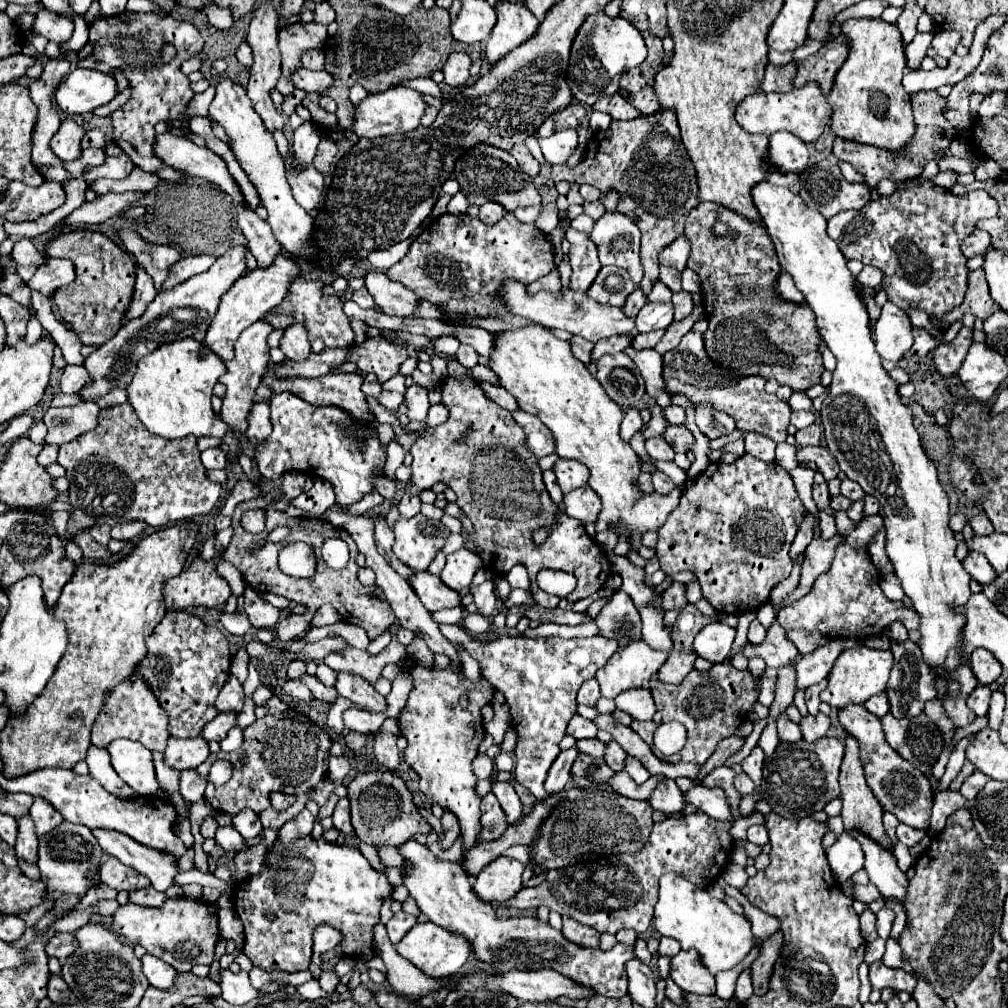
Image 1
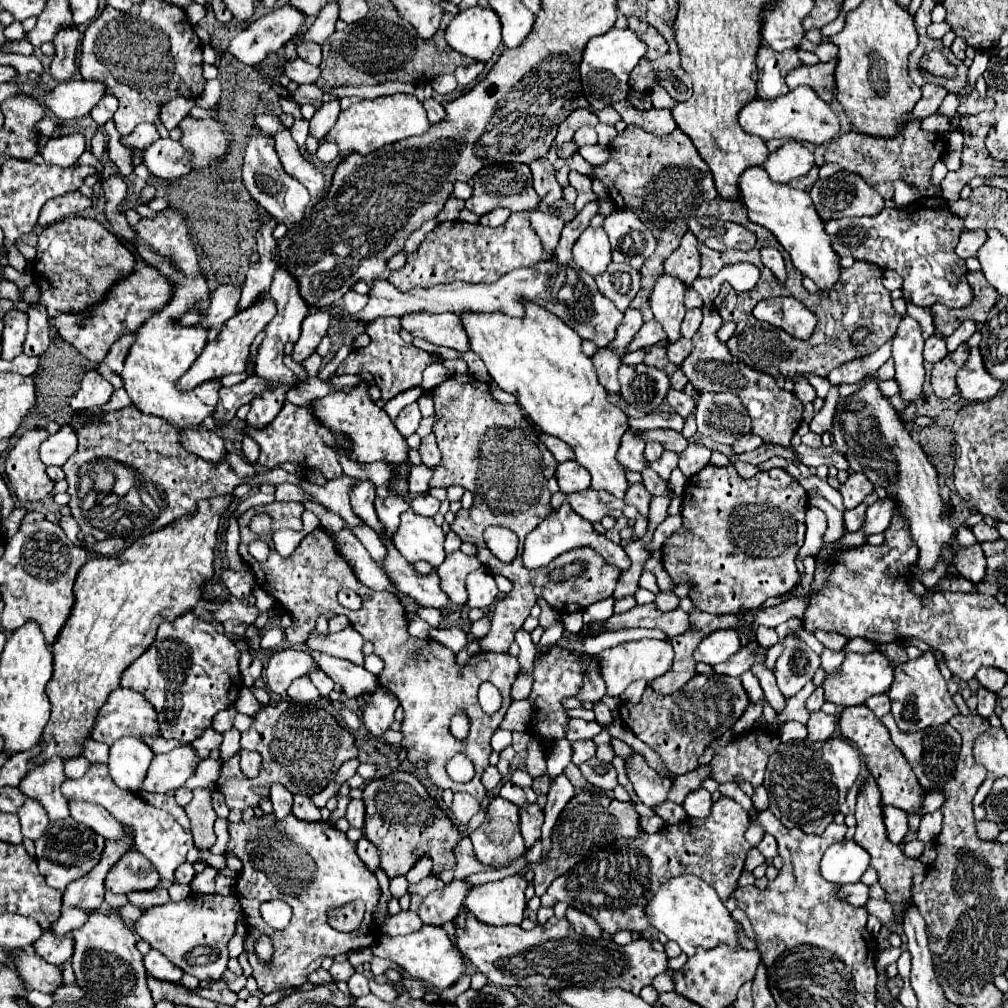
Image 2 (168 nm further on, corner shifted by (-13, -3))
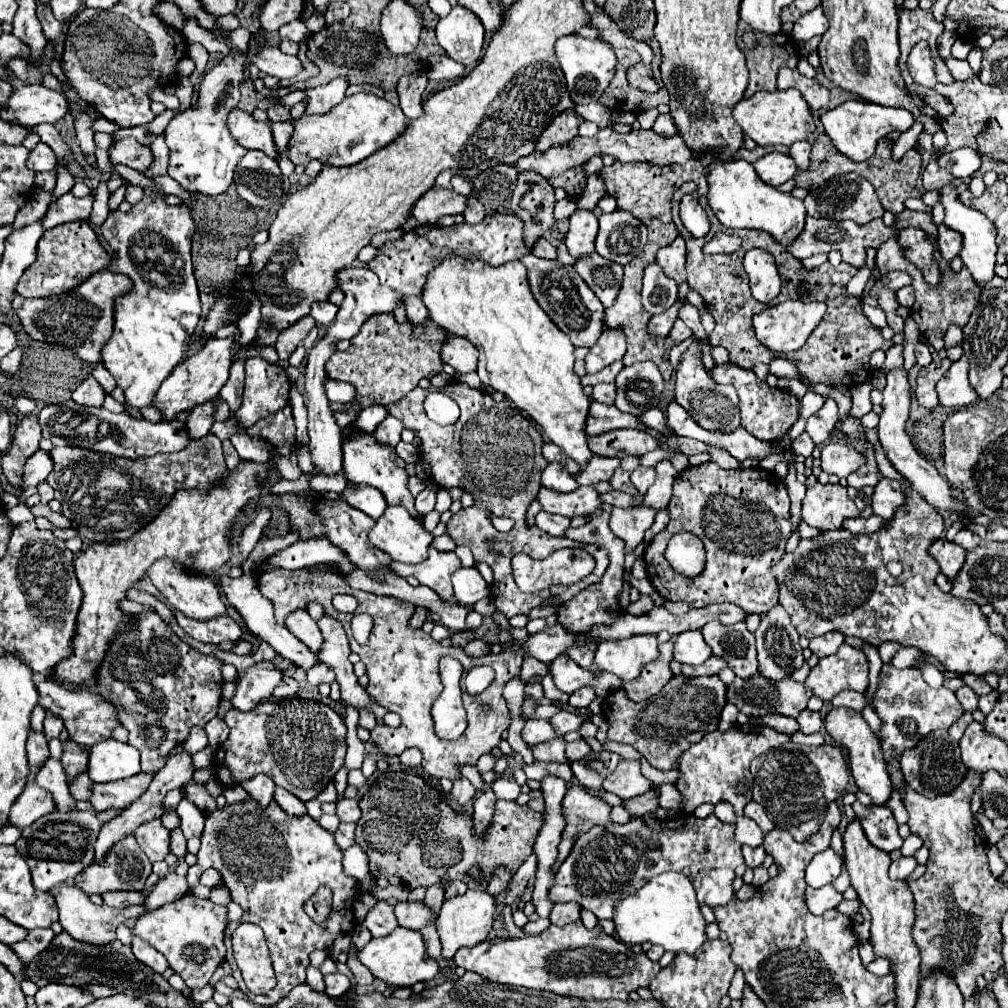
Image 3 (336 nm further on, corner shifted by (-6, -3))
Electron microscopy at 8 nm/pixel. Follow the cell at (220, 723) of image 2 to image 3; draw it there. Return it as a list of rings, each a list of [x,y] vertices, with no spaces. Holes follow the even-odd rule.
[[[194,726],[190,730],[188,740],[182,744],[182,748],[184,750],[190,750],[190,754],[194,754],[194,752],[206,748],[206,746],[208,746],[208,736],[206,736],[206,730],[202,726]]]

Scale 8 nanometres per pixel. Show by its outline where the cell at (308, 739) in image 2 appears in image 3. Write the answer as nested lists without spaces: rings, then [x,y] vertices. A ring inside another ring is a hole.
[[[290,698],[282,702],[262,702],[250,712],[242,712],[236,708],[230,708],[224,716],[230,736],[222,744],[222,752],[216,752],[216,780],[220,784],[242,784],[248,778],[256,774],[270,776],[276,786],[292,792],[294,796],[302,798],[304,802],[316,798],[324,786],[334,778],[334,774],[344,766],[346,756],[346,726],[342,718],[326,704],[316,700],[304,700],[304,698]]]

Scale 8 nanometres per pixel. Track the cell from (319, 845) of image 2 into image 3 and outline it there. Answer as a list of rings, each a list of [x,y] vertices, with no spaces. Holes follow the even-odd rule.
[[[254,800],[238,802],[236,806],[224,806],[206,816],[206,826],[202,832],[202,846],[198,850],[198,864],[190,868],[190,874],[200,876],[206,868],[216,868],[228,886],[232,900],[246,908],[240,921],[229,923],[225,931],[225,961],[232,968],[232,976],[238,988],[258,1006],[276,1004],[294,986],[306,980],[308,954],[314,950],[326,950],[340,934],[350,934],[356,926],[354,922],[354,902],[360,894],[358,882],[342,874],[342,850],[334,842],[334,836],[314,822],[308,814],[290,816],[276,802],[268,808],[254,806]],[[320,886],[330,886],[334,892],[332,916],[326,924],[316,926],[304,912],[304,902],[316,894]],[[242,922],[256,922],[264,934],[270,948],[272,964],[276,970],[278,984],[268,994],[252,994],[242,978],[233,956],[231,936]]]

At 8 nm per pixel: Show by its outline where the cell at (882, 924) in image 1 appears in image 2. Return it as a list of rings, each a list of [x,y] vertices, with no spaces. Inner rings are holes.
[[[871,898],[871,900],[865,904],[865,910],[867,910],[867,914],[877,916],[891,932],[903,934],[901,924],[895,922],[895,916],[893,916],[893,910],[891,910],[891,904],[889,904],[889,902],[885,902],[885,900],[873,900],[873,898]]]

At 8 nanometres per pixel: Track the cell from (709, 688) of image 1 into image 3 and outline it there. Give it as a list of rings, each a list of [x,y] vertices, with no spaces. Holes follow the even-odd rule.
[[[682,674],[674,676],[652,700],[632,702],[620,688],[602,702],[602,710],[610,722],[608,738],[634,746],[658,770],[676,770],[682,752],[718,728],[724,706],[726,684],[718,676],[688,678]]]

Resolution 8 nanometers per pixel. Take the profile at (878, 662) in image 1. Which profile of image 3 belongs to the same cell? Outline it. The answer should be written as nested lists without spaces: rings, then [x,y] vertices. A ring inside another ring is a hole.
[[[842,644],[836,654],[820,658],[804,684],[824,702],[830,702],[842,690],[866,692],[868,660],[862,650]]]

